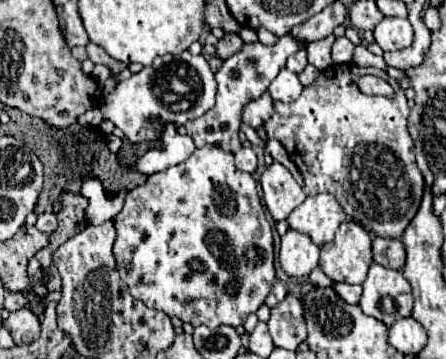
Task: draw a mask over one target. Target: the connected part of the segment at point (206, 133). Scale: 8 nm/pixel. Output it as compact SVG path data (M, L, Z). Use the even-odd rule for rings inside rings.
M289 33L283 35L277 45L273 47L265 47L261 43L251 43L245 45L239 53L231 55L227 61L223 61L221 69L215 73L215 81L217 81L217 99L215 99L215 107L211 107L209 111L205 111L201 117L191 119L185 123L187 135L195 141L195 147L203 147L203 145L221 145L223 151L229 153L237 153L241 149L241 141L239 141L239 127L241 127L241 111L243 107L253 101L259 99L269 83L277 77L277 73L285 67L285 61L289 55L293 55L295 51L301 49L301 43L295 41Z

